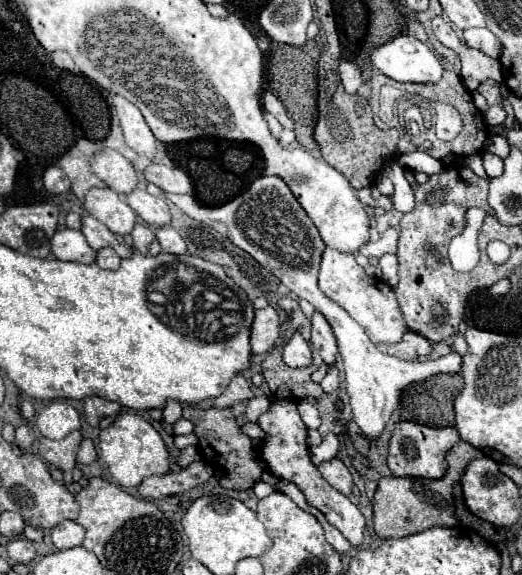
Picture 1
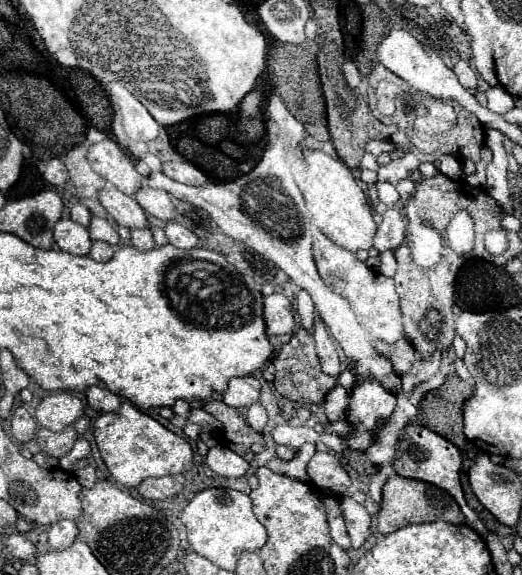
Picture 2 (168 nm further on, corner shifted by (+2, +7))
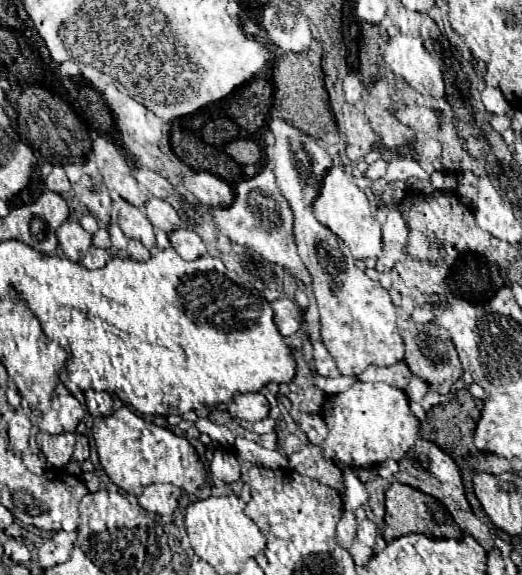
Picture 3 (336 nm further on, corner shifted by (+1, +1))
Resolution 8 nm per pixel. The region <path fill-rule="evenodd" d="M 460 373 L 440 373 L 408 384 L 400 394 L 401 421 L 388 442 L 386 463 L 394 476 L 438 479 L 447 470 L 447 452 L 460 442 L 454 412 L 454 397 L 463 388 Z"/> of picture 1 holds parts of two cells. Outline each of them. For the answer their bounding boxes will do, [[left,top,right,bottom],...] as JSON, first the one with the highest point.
[[400,373,464,428],[386,419,460,479]]

